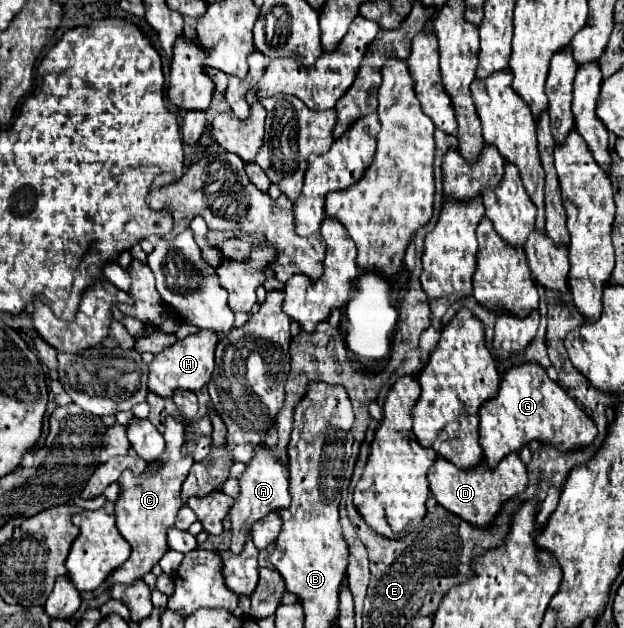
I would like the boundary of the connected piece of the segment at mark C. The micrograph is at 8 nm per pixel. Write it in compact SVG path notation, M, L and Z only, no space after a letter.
M168 417L164 439L166 439L166 451L162 455L164 465L154 477L142 477L142 475L134 477L130 471L124 471L120 477L120 497L116 501L116 523L118 523L118 531L122 533L122 537L130 543L132 555L122 567L118 567L108 577L106 583L100 585L98 591L84 593L84 599L94 599L100 593L110 591L114 587L114 583L132 585L134 581L138 581L146 573L150 573L152 567L164 557L164 553L170 551L166 533L168 533L168 529L172 529L176 525L176 515L178 515L180 507L184 505L180 499L180 487L182 487L184 479L188 477L188 471L194 461L190 459L188 451L184 449L184 425L182 423Z

